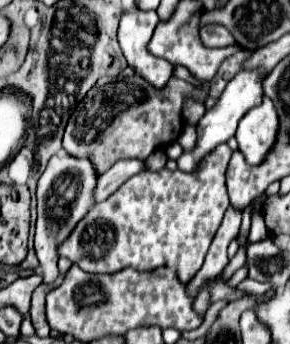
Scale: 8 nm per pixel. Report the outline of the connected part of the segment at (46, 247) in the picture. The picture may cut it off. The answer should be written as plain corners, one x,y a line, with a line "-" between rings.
56,154
50,158
44,174
38,180
38,220
36,220
36,256
42,266
44,284
54,284
58,278
58,254
56,246
74,230
82,216
90,210
90,192
94,190
96,172
90,160
78,160
68,154

